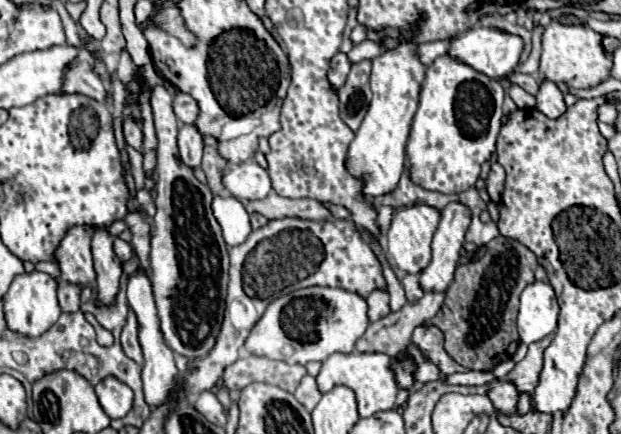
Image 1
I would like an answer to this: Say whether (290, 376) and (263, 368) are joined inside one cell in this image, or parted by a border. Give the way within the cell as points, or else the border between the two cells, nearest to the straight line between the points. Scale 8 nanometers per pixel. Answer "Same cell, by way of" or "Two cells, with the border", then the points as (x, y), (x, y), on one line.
Same cell, by way of (277, 375)

